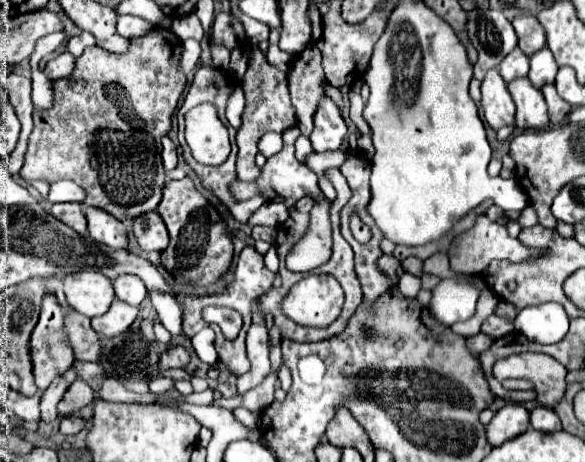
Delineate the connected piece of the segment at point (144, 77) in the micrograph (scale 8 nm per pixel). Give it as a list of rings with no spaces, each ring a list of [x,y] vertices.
[[[155,27],[153,31],[149,31],[149,35],[143,35],[141,39],[133,39],[131,47],[129,47],[129,53],[125,53],[125,55],[109,53],[109,51],[105,51],[101,47],[87,47],[83,51],[83,55],[77,59],[73,73],[69,77],[53,81],[53,105],[49,109],[35,109],[33,111],[35,129],[33,129],[33,133],[29,137],[29,151],[25,155],[25,165],[19,171],[21,179],[27,181],[27,183],[37,181],[37,179],[47,181],[47,183],[53,183],[53,181],[59,181],[59,179],[71,179],[85,191],[85,195],[87,195],[85,201],[83,201],[85,205],[103,209],[103,211],[111,213],[113,217],[117,217],[119,221],[127,221],[127,219],[133,219],[137,215],[143,215],[145,211],[155,209],[157,203],[161,201],[161,189],[165,185],[165,171],[163,171],[163,163],[161,163],[161,137],[165,137],[171,131],[173,111],[177,107],[179,95],[183,93],[183,89],[187,85],[185,75],[177,75],[177,59],[179,57],[181,57],[181,41],[179,41],[179,37],[173,35],[173,31],[161,29],[161,27]]]

